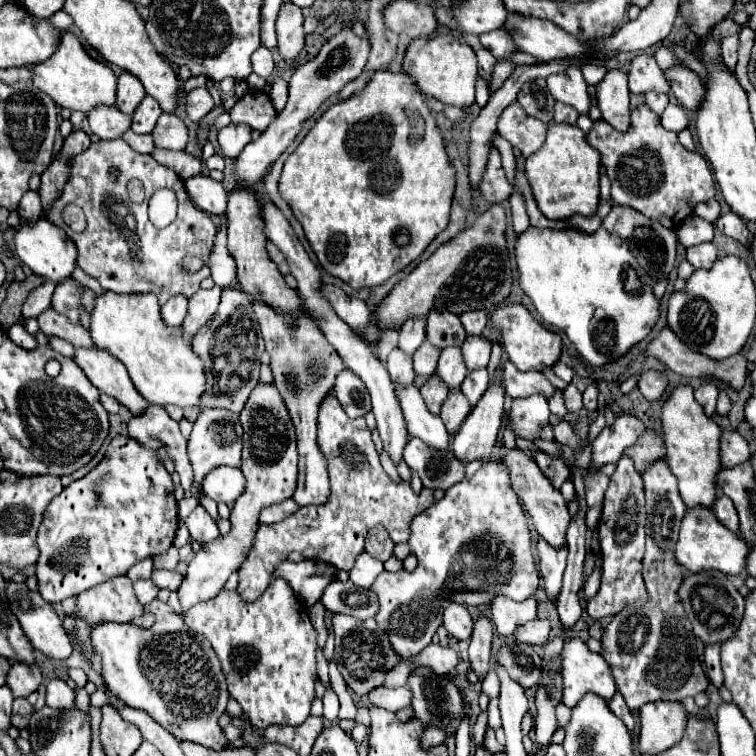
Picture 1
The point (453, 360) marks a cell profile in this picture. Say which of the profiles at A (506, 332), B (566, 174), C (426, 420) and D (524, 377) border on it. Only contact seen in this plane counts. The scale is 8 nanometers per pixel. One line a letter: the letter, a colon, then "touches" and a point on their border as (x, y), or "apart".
A: apart
B: apart
C: apart
D: apart

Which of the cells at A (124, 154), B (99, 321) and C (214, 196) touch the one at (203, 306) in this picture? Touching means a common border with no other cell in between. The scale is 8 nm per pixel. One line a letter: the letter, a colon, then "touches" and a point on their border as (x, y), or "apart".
A: touches (194, 293)
B: touches (185, 333)
C: apart

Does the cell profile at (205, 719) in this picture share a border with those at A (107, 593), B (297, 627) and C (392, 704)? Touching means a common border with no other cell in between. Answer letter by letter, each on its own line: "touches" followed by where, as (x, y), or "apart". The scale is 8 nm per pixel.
A: touches (110, 621)
B: touches (213, 651)
C: apart

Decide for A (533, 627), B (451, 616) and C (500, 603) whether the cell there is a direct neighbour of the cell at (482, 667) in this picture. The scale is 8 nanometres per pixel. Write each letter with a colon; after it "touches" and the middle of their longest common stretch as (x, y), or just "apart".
A: apart
B: touches (472, 629)
C: touches (490, 620)

